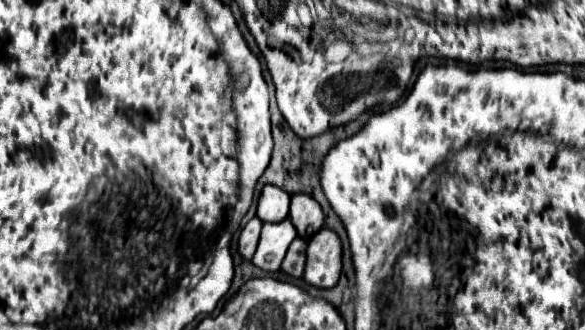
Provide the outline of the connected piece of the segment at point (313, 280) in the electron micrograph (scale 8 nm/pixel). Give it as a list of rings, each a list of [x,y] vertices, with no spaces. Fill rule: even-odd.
[[[323,227],[317,235],[311,237],[307,249],[307,265],[305,265],[305,281],[315,287],[333,287],[339,281],[343,267],[343,245],[339,235]]]

